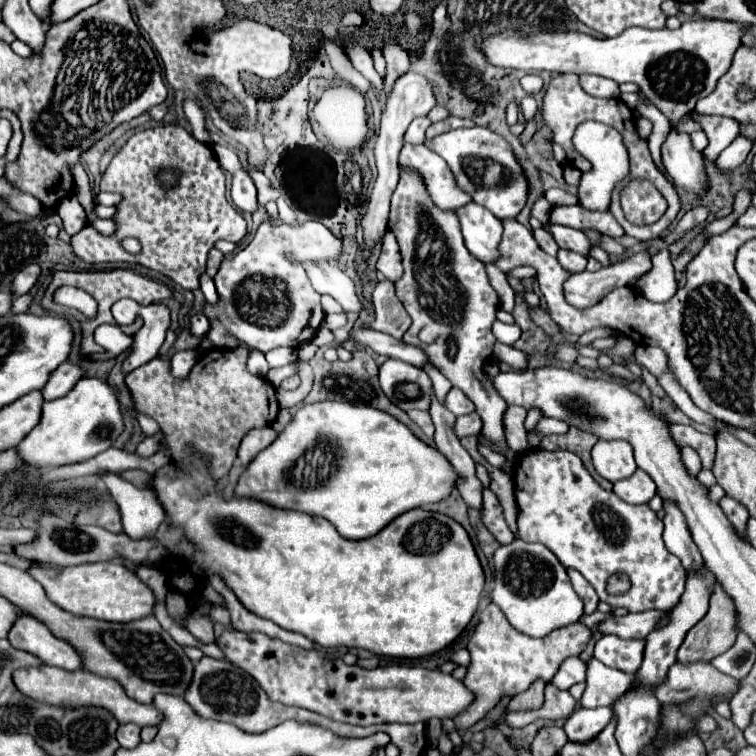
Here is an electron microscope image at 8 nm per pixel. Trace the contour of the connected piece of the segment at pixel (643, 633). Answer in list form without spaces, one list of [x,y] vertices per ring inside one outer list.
[[[646,610],[646,612],[636,612],[636,614],[626,614],[626,616],[610,616],[600,630],[604,634],[616,634],[622,638],[646,638],[652,630],[658,628],[666,612],[662,610]]]

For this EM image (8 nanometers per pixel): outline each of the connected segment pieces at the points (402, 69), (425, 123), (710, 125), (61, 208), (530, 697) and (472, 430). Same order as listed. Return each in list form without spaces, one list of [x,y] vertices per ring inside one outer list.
[[[386,44],[382,48],[382,54],[386,58],[384,92],[386,92],[386,96],[390,96],[390,88],[394,88],[394,80],[398,80],[398,76],[406,74],[406,70],[410,70],[410,58],[400,46],[394,46],[394,44]]]
[[[428,116],[416,118],[416,120],[408,126],[408,130],[406,130],[406,134],[404,134],[404,140],[406,140],[406,142],[412,142],[412,144],[424,142],[424,132],[426,132],[426,128],[428,128],[430,124],[432,124],[432,122],[430,122]]]
[[[690,112],[688,118],[698,122],[702,126],[702,130],[706,132],[708,146],[704,148],[704,156],[708,160],[712,160],[712,162],[740,134],[740,124],[736,120],[732,120],[732,118],[704,116],[704,114],[698,114],[698,112]]]
[[[74,194],[62,198],[56,212],[64,220],[64,228],[68,234],[76,234],[82,228],[82,206]]]
[[[534,680],[526,692],[520,692],[514,696],[508,704],[508,710],[528,710],[528,708],[540,708],[544,702],[544,686],[546,680]]]
[[[476,412],[470,416],[458,416],[454,422],[454,432],[458,438],[470,436],[470,434],[480,434],[480,428],[482,428],[482,422]]]

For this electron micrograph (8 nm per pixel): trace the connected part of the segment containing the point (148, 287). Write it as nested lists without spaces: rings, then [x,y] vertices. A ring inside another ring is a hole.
[[[117,268],[116,270],[110,270],[110,272],[54,272],[52,276],[52,282],[50,286],[46,288],[46,294],[42,298],[42,306],[46,310],[52,312],[52,284],[72,284],[76,288],[82,288],[84,292],[88,292],[96,302],[98,302],[98,316],[94,320],[84,320],[84,316],[80,316],[78,312],[72,312],[78,316],[78,322],[80,322],[80,330],[82,330],[82,344],[80,344],[80,352],[84,356],[88,356],[92,350],[96,350],[98,346],[94,344],[92,340],[92,334],[96,330],[96,326],[100,324],[114,324],[114,318],[110,314],[110,308],[112,304],[117,302],[122,298],[132,298],[136,300],[140,306],[148,306],[148,304],[154,304],[154,302],[162,302],[162,300],[168,300],[172,298],[172,290],[158,282],[158,280],[152,280],[152,278],[146,278],[146,276],[140,276],[140,273],[137,273],[131,269]],[[90,280],[90,282],[88,282]]]

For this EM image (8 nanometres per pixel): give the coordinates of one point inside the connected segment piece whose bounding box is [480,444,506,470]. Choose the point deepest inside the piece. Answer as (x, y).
(494, 458)

